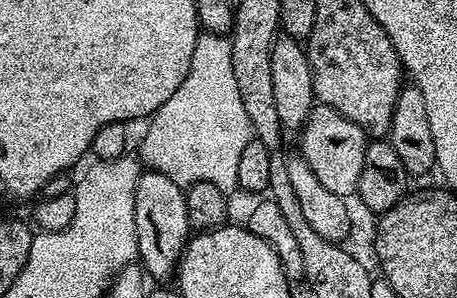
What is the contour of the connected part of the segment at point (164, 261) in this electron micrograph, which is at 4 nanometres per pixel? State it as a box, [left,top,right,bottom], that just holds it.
[135,170,191,282]

